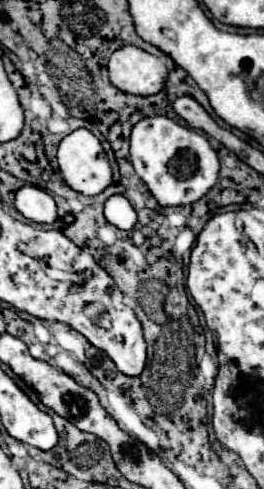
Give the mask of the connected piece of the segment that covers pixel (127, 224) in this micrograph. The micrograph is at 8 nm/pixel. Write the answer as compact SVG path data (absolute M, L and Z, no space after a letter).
M114 194L104 204L104 218L116 228L130 230L136 224L136 210L122 194Z

